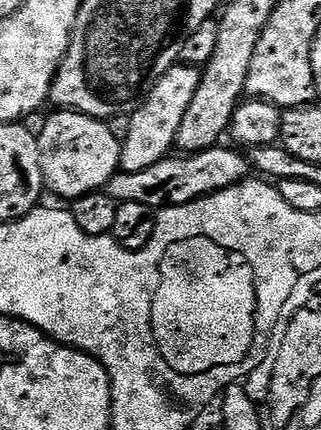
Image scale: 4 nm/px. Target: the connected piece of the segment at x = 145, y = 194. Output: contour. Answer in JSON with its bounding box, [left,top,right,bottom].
[106,145,246,209]

